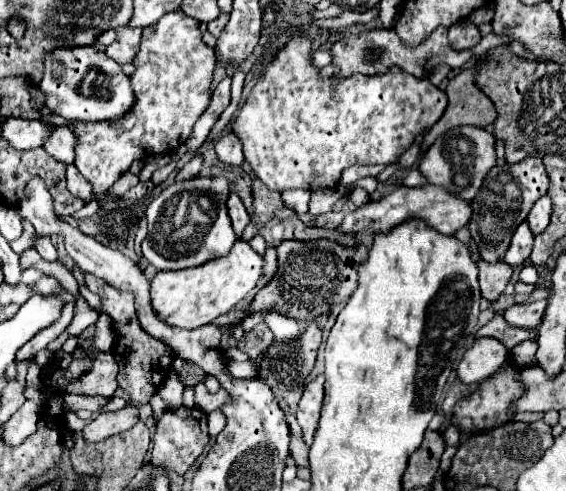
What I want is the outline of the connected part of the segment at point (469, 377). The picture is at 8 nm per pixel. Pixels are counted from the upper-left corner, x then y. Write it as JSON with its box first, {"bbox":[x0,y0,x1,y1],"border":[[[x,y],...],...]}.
{"bbox":[458,337,508,383],"border":[[[492,337],[476,339],[458,365],[458,379],[462,383],[476,383],[490,377],[506,363],[508,353],[506,345],[494,341]]]}

